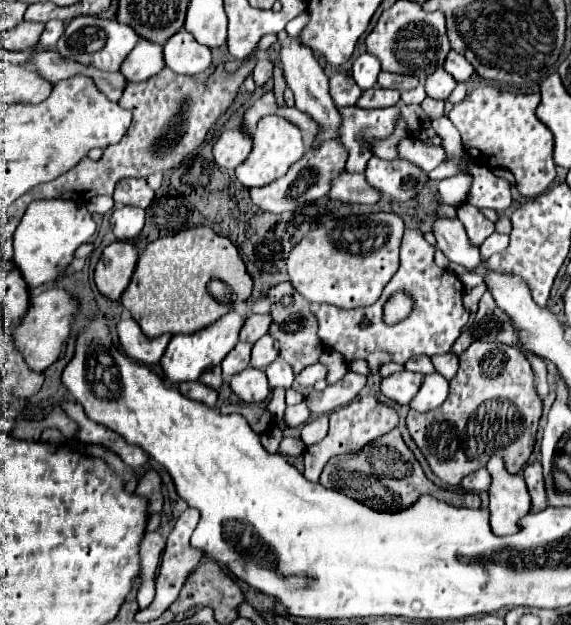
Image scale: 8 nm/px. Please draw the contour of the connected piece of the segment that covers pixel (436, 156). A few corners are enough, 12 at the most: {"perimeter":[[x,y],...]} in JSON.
{"perimeter":[[405,138],[399,146],[403,160],[431,172],[447,160],[445,148]]}

